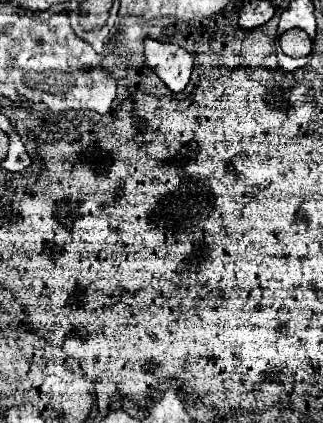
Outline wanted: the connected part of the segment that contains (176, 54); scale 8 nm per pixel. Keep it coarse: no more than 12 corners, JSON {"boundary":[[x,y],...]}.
{"boundary":[[144,41],[146,63],[168,85],[184,91],[194,57],[172,43]]}

